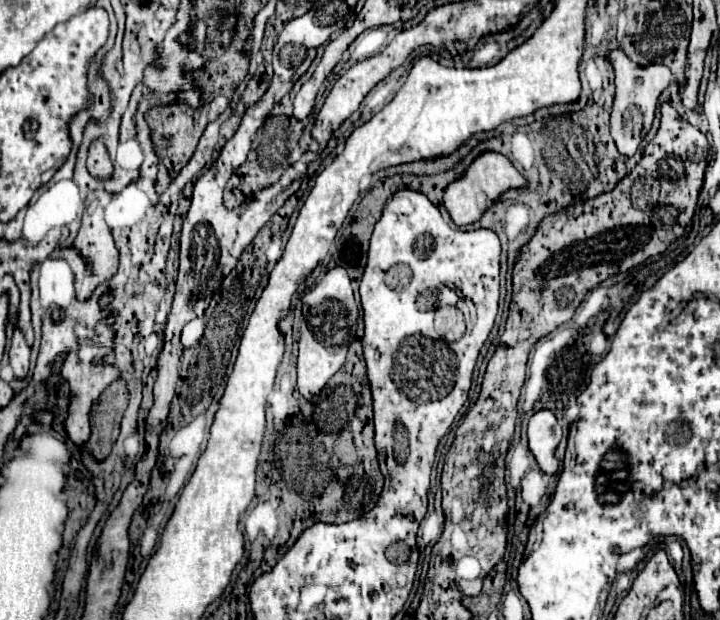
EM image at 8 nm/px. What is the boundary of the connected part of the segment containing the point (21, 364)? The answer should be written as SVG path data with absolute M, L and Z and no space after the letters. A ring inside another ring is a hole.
M15 331L11 349L9 349L9 361L13 367L13 373L17 379L25 379L29 373L29 347L21 335L21 331Z

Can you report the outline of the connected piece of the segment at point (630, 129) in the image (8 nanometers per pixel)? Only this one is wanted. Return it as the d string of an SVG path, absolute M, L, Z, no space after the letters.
M621 49L611 51L609 59L611 59L613 69L615 69L615 85L617 85L613 111L611 111L611 135L613 135L615 143L617 143L619 153L631 157L631 155L635 155L641 141L645 139L645 135L651 129L659 97L661 97L661 93L667 89L667 85L671 81L671 71L665 65L639 67Z

